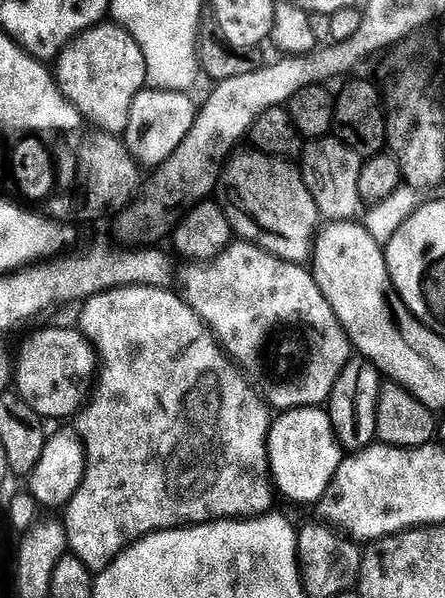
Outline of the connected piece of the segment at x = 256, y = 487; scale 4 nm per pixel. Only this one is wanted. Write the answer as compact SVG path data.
M132 285L121 289L109 289L89 297L81 306L82 334L89 339L98 353L100 376L96 388L82 412L77 414L76 432L86 446L86 474L80 487L72 495L69 505L65 506L64 524L66 543L69 552L82 560L92 571L108 568L115 559L128 548L150 533L160 533L164 529L180 529L192 525L204 525L208 521L228 521L231 519L257 519L273 510L276 490L270 476L270 456L268 439L272 409L263 400L262 394L250 383L244 381L241 368L231 360L213 330L202 321L186 301L185 296L175 294L175 290L157 289L154 286Z

